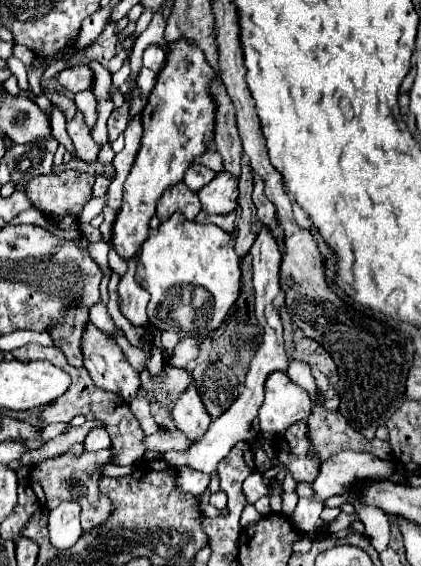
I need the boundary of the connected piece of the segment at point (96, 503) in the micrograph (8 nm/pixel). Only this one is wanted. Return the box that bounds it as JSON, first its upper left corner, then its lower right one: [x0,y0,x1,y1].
[31,443,113,529]

